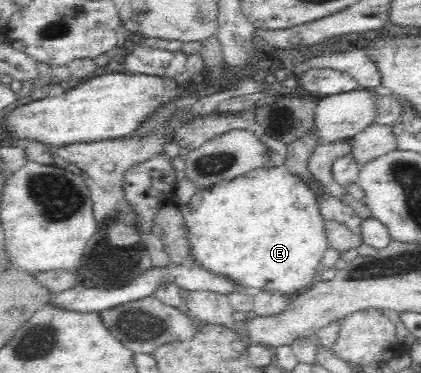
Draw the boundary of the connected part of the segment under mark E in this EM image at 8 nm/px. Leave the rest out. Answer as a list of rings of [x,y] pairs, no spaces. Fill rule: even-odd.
[[[262,164],[232,181],[198,189],[188,203],[178,208],[186,222],[194,259],[200,260],[210,270],[236,278],[261,291],[278,290],[290,296],[307,289],[317,280],[317,266],[330,247],[327,224],[320,213],[316,194],[301,177],[290,173],[285,164],[278,167]]]

